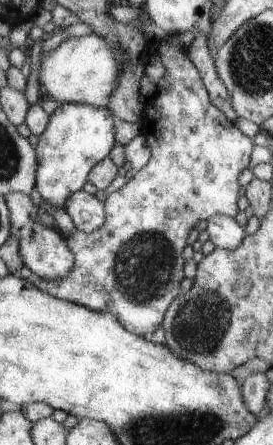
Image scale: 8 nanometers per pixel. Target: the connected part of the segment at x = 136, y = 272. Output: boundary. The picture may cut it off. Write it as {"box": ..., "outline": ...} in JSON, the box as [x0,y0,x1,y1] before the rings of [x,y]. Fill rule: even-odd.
{"box":[30,45,254,337],"outline":[[[164,45],[157,48],[158,53],[167,69],[167,74],[170,75],[172,81],[171,89],[158,90],[144,105],[144,121],[142,123],[143,130],[146,131],[147,142],[149,143],[149,148],[151,151],[151,158],[148,163],[137,171],[137,173],[128,181],[120,181],[120,189],[111,193],[104,202],[106,221],[103,223],[102,227],[92,230],[91,232],[83,232],[80,230],[74,230],[71,235],[66,237],[67,246],[70,251],[74,254],[74,265],[73,268],[59,280],[47,280],[46,278],[38,278],[33,276],[30,281],[37,288],[40,288],[44,293],[54,296],[55,298],[75,303],[81,305],[82,307],[91,309],[92,311],[104,312],[107,314],[112,314],[118,321],[126,328],[126,331],[133,333],[137,336],[148,337],[161,326],[163,322],[166,310],[168,306],[174,301],[174,299],[180,297],[180,282],[185,277],[184,276],[184,263],[185,260],[182,258],[182,251],[188,243],[188,234],[190,230],[195,227],[201,219],[207,220],[213,215],[225,215],[234,218],[236,214],[240,211],[238,209],[238,191],[240,191],[240,186],[238,184],[238,175],[244,171],[244,169],[250,167],[252,157],[252,149],[254,149],[253,138],[248,137],[235,126],[224,113],[216,108],[210,102],[208,98],[208,93],[206,88],[202,83],[201,77],[198,74],[198,70],[192,64],[190,58],[187,55],[183,55],[176,51],[176,49]]]}

